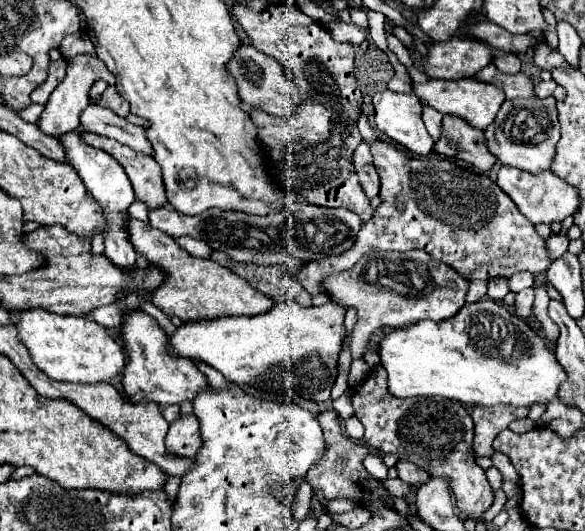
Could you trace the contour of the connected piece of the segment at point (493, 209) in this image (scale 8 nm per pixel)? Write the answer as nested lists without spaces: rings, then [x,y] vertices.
[[[376,143],[370,147],[374,155],[374,167],[380,175],[380,207],[374,211],[372,219],[362,225],[356,243],[344,251],[342,255],[324,257],[318,261],[310,261],[308,267],[302,267],[296,277],[302,281],[304,289],[310,295],[324,293],[322,281],[330,275],[342,273],[350,269],[362,255],[370,251],[410,251],[410,249],[424,249],[434,259],[450,265],[454,271],[458,271],[464,279],[492,279],[492,277],[510,277],[520,271],[530,271],[534,275],[548,271],[552,265],[552,259],[548,257],[546,239],[540,237],[534,229],[534,225],[518,211],[514,201],[496,185],[496,181],[486,173],[474,173],[452,159],[444,159],[442,155],[430,153],[428,157],[416,157],[402,149],[398,149],[392,143]]]

